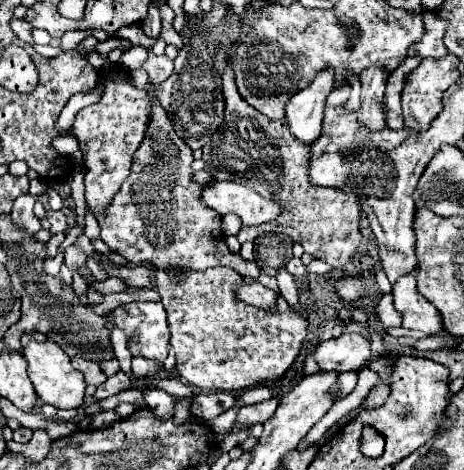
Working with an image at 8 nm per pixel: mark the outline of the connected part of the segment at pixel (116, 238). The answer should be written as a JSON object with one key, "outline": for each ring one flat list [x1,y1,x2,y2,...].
{"outline":[[149,54,141,66,149,74,149,126,147,134,133,156,131,174,123,182,121,190,115,194,109,210,97,216,101,226,101,240,127,260,151,262,157,268,189,268,189,270,207,270,211,266,229,266,239,272,243,278,257,280,261,270,255,262,245,260,239,253,229,252,225,244,225,234,221,230,221,216,213,214,209,206,201,202,203,186,193,182,193,150,183,138,173,130,171,120,167,118,161,102,157,100,155,88,161,86,173,74,173,62,163,54]]}

